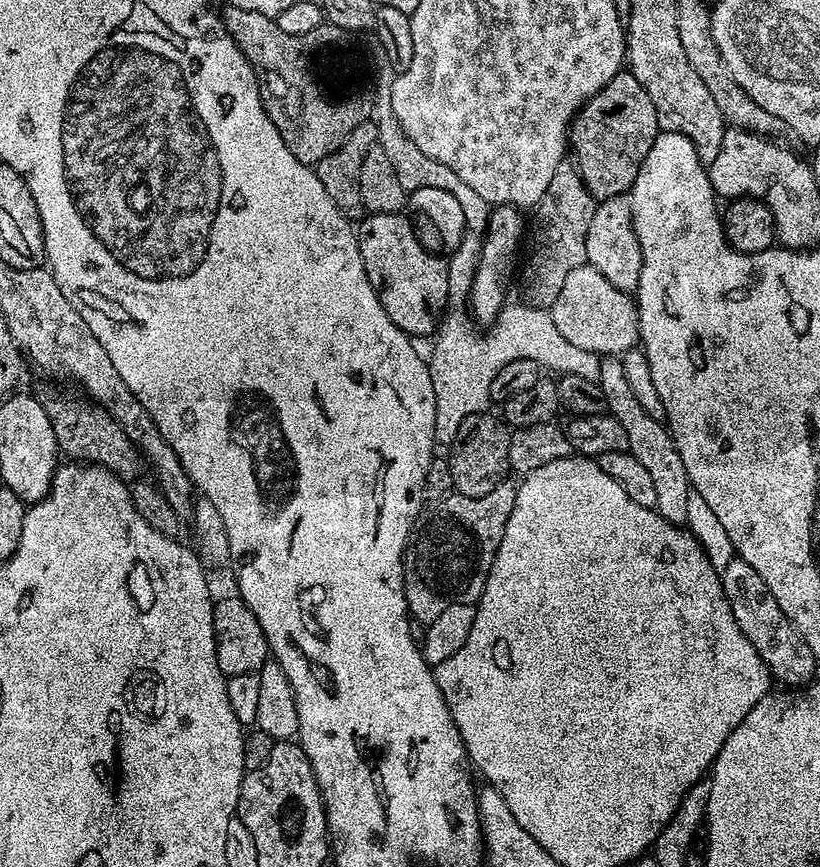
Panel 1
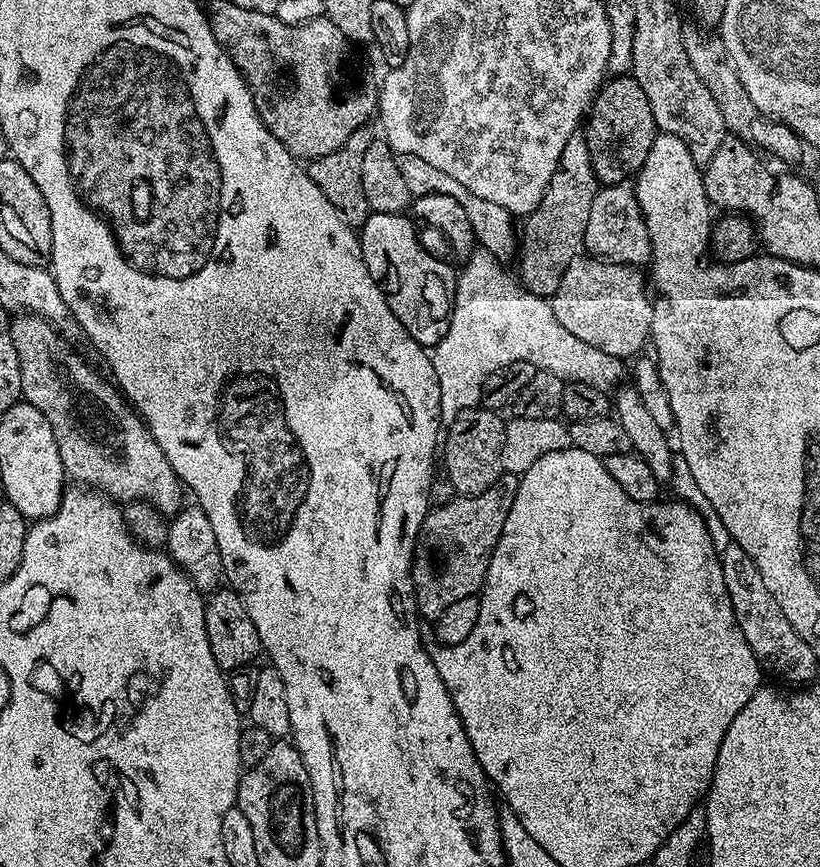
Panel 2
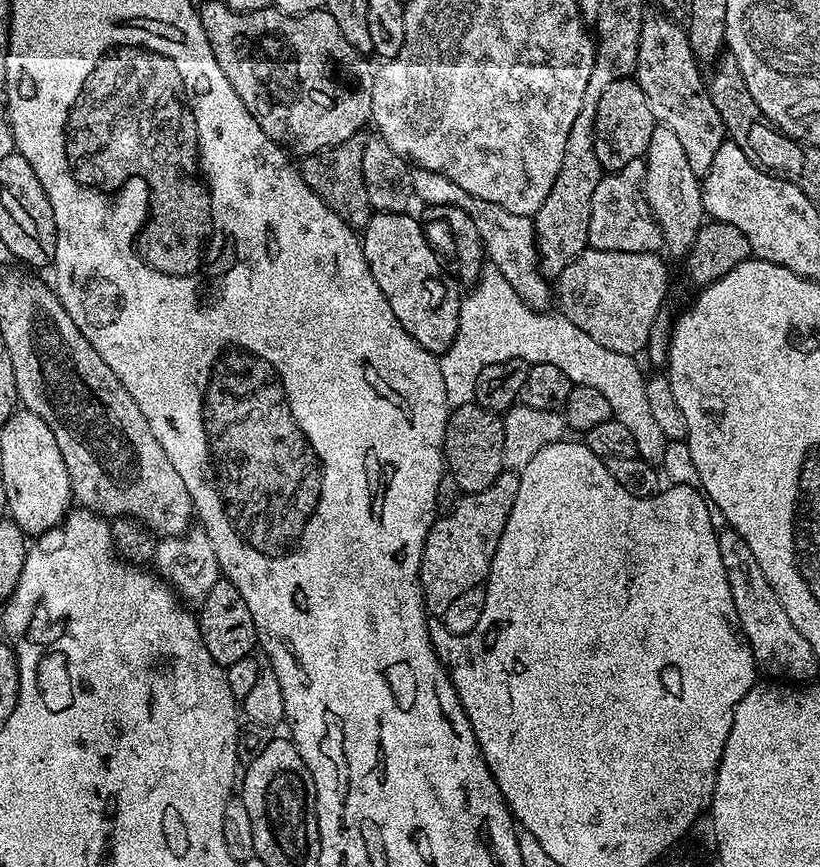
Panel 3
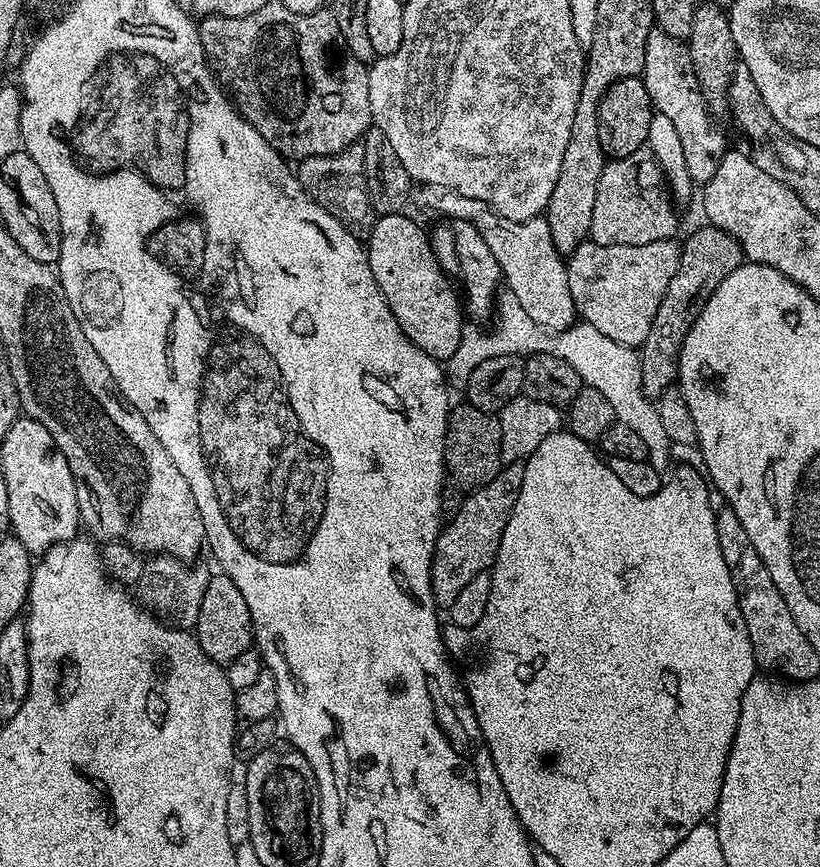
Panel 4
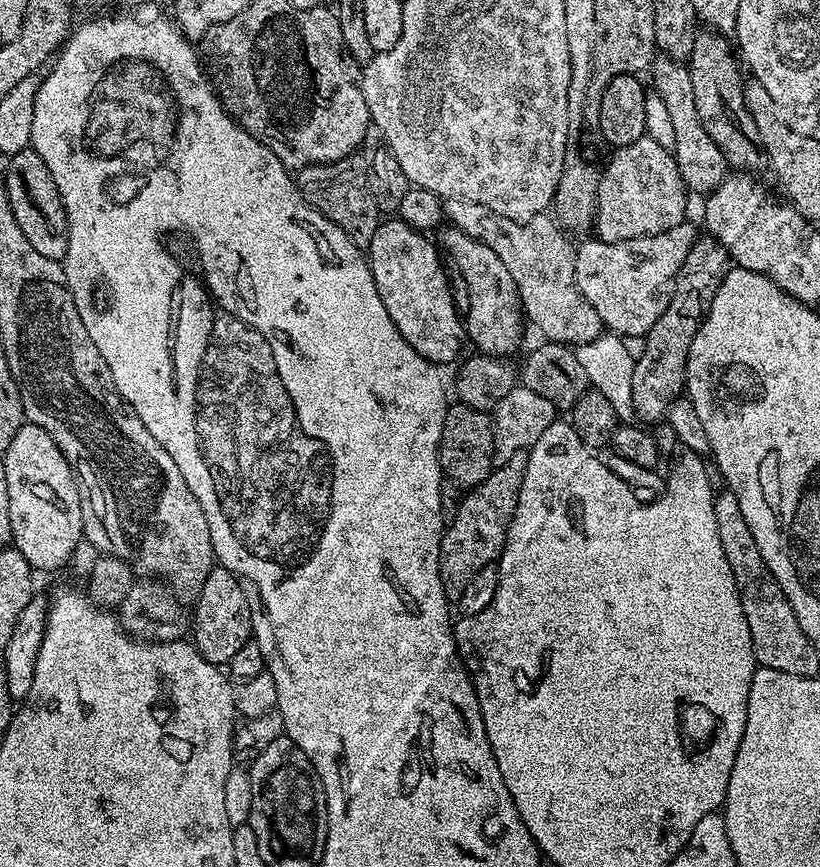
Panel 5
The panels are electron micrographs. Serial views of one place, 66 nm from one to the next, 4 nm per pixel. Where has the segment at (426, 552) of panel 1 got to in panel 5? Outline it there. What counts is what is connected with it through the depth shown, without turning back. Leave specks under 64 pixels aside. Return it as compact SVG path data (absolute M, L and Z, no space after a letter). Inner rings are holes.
M527 451L519 452L493 467L492 472L478 486L469 487L463 493L458 514L447 521L440 537L440 577L449 601L459 601L466 582L482 570L482 566L496 564L504 549L506 534L518 506L518 494L522 494L522 478L526 478Z

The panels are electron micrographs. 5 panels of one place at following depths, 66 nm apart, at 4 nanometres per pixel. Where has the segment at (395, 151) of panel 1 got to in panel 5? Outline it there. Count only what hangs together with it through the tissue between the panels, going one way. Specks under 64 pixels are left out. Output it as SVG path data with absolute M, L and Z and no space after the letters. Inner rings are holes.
M449 200L446 204L446 220L451 227L470 234L470 238L486 242L486 246L498 254L506 270L510 270L510 278L514 278L527 323L531 327L533 324L544 335L541 337L545 341L579 346L598 338L605 331L604 324L598 318L598 310L594 310L594 306L582 298L576 285L576 248L551 215L511 220L486 210L486 206L478 202Z

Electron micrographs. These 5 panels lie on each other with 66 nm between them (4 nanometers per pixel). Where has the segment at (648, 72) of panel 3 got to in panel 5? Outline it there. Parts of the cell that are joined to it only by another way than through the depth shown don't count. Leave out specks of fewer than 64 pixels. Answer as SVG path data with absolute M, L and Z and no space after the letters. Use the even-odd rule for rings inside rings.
M660 54L652 61L651 72L651 91L656 92L658 98L662 98L662 103L666 105L674 126L674 146L670 151L676 157L676 165L682 174L684 184L689 193L710 193L730 175L730 169L722 150L714 146L714 138L706 134L702 121L698 119L698 109L694 106L694 86L690 83L690 70L687 63L670 58L666 54Z

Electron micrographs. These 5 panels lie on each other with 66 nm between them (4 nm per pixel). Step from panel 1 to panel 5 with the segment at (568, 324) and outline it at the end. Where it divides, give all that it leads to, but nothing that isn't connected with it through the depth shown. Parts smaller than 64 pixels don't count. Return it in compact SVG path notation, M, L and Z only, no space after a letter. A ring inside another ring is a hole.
M685 222L671 230L662 230L662 234L626 242L588 238L584 245L576 248L576 285L582 298L598 310L598 318L609 333L621 338L647 336L670 302L672 283L678 270L682 270L682 262L686 262L686 254L690 254L697 235L698 229L691 222Z

